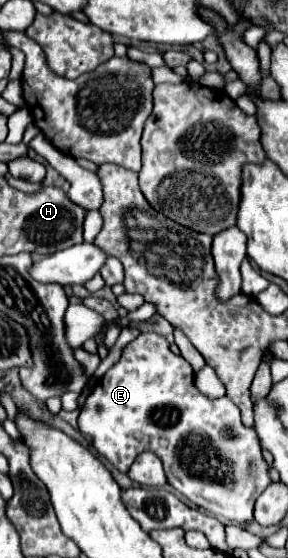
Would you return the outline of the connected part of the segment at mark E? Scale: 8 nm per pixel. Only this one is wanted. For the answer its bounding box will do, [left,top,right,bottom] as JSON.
[79,332,271,523]

